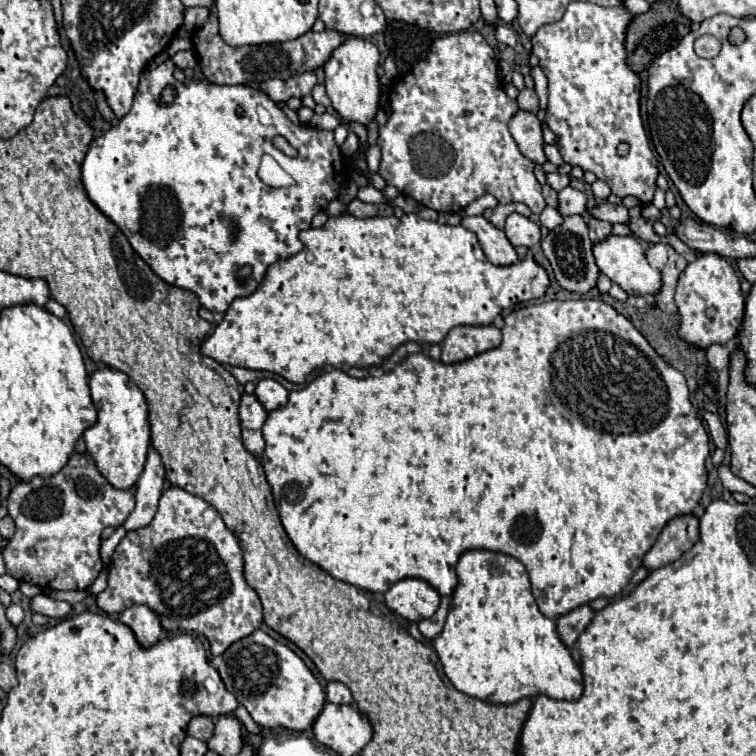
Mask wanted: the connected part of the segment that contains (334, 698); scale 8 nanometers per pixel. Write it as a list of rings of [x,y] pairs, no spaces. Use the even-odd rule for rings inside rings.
[[[330,682],[326,686],[326,700],[332,704],[354,704],[350,690],[340,682]]]

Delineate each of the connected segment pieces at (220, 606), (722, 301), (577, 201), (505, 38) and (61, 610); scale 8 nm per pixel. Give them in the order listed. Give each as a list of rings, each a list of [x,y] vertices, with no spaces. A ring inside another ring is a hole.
[[[170,486],[162,492],[160,508],[148,526],[128,532],[116,546],[108,586],[96,596],[96,604],[106,614],[122,614],[134,604],[146,604],[156,612],[164,630],[202,634],[210,642],[212,656],[222,654],[240,638],[250,636],[264,620],[260,598],[244,578],[244,558],[238,538],[224,526],[214,506],[178,486]]]
[[[718,254],[698,256],[678,278],[676,306],[680,314],[678,338],[688,348],[706,350],[712,344],[724,346],[734,340],[744,318],[744,294],[734,266]]]
[[[566,186],[564,190],[558,192],[558,212],[562,216],[586,214],[586,194]]]
[[[500,24],[498,28],[496,28],[496,40],[498,42],[502,42],[502,44],[506,44],[506,46],[516,46],[516,32],[510,28],[510,26],[506,26],[506,24]]]
[[[38,594],[32,598],[32,612],[44,614],[48,618],[66,618],[72,612],[72,606],[68,602],[60,602],[60,600],[52,600],[44,594]]]

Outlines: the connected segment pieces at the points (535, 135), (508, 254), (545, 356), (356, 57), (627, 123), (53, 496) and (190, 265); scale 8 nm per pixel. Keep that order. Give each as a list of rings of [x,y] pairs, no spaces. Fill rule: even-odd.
[[[518,110],[510,122],[508,122],[510,134],[514,136],[520,152],[530,158],[534,164],[544,164],[546,156],[544,156],[544,140],[542,140],[542,124],[538,120],[536,114],[526,112],[526,110]]]
[[[484,216],[462,218],[462,226],[478,236],[480,246],[492,264],[510,266],[510,264],[518,262],[518,254],[516,254],[514,246],[510,244],[510,240],[506,238],[504,230],[494,228]]]
[[[550,300],[522,306],[506,316],[502,334],[504,340],[498,348],[456,364],[442,364],[418,352],[406,356],[392,372],[382,376],[352,378],[334,368],[318,376],[310,386],[290,392],[284,408],[268,412],[262,428],[266,440],[264,472],[274,490],[282,526],[304,558],[334,578],[368,592],[386,592],[390,584],[402,578],[420,578],[442,596],[450,596],[458,584],[458,558],[474,548],[494,550],[514,556],[526,566],[536,604],[552,620],[600,596],[618,596],[626,588],[666,522],[674,516],[690,514],[706,488],[708,434],[690,404],[686,378],[654,352],[628,318],[602,300]]]
[[[346,36],[344,44],[334,50],[332,58],[326,62],[324,72],[326,72],[326,92],[328,98],[332,100],[334,110],[340,114],[342,120],[346,122],[358,122],[362,126],[368,126],[376,112],[378,112],[378,102],[380,102],[380,84],[378,84],[378,68],[380,62],[380,52],[372,42],[366,42],[362,38]]]
[[[572,2],[564,14],[562,20],[554,22],[554,24],[546,24],[542,26],[534,36],[532,36],[532,54],[540,60],[540,68],[544,70],[546,78],[548,78],[548,108],[546,108],[546,114],[548,114],[548,120],[546,120],[546,126],[556,134],[556,148],[560,150],[562,158],[566,164],[570,166],[580,166],[582,170],[590,170],[596,174],[598,180],[604,180],[612,194],[624,198],[624,196],[636,196],[644,206],[652,202],[654,198],[654,190],[656,190],[656,178],[658,178],[658,160],[654,158],[650,146],[648,146],[648,136],[644,132],[644,124],[642,124],[642,118],[640,118],[640,78],[626,66],[626,48],[624,48],[624,36],[626,36],[626,26],[628,22],[632,20],[632,14],[628,10],[620,6],[616,8],[602,8],[602,6],[596,6],[596,4],[590,4],[590,2]],[[620,142],[628,142],[630,144],[630,152],[626,156],[618,156],[616,148]]]
[[[74,452],[68,464],[54,476],[34,476],[18,482],[8,496],[8,514],[16,522],[16,534],[4,550],[6,572],[22,582],[38,584],[50,590],[86,590],[100,574],[100,534],[106,526],[122,526],[134,510],[134,492],[114,488],[96,468],[88,452]]]
[[[166,60],[142,74],[130,112],[118,126],[90,144],[84,158],[82,182],[88,198],[118,224],[132,248],[164,282],[192,290],[198,294],[202,306],[212,312],[224,312],[234,298],[256,292],[264,278],[264,270],[272,262],[290,258],[302,250],[298,232],[310,228],[314,214],[322,212],[328,202],[338,196],[340,182],[348,176],[348,164],[334,144],[334,134],[330,130],[292,124],[282,108],[264,92],[244,84],[218,86],[207,81],[184,84],[174,78],[174,68],[172,60]],[[166,86],[176,90],[172,104],[160,102],[160,94]],[[238,106],[244,108],[244,116],[236,114]],[[274,136],[284,136],[298,150],[298,156],[288,158],[282,154],[272,144]],[[242,266],[250,266],[252,270],[246,284],[238,284],[236,278]]]

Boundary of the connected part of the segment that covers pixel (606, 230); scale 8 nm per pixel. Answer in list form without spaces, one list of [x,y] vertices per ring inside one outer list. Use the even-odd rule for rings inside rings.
[[[588,218],[588,228],[590,228],[590,240],[594,244],[606,240],[612,232],[612,226],[608,222],[602,222],[602,220],[596,220],[596,218]]]

